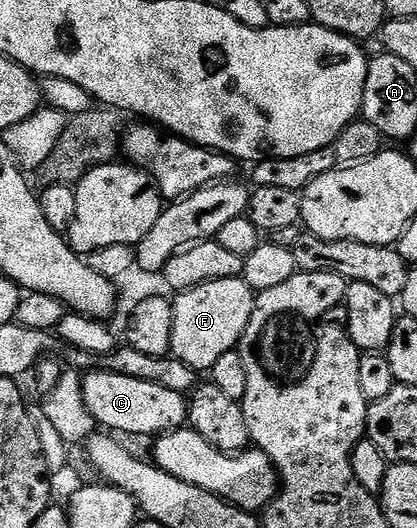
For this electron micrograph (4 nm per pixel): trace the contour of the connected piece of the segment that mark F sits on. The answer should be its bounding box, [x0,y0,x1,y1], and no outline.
[172,276,254,371]

